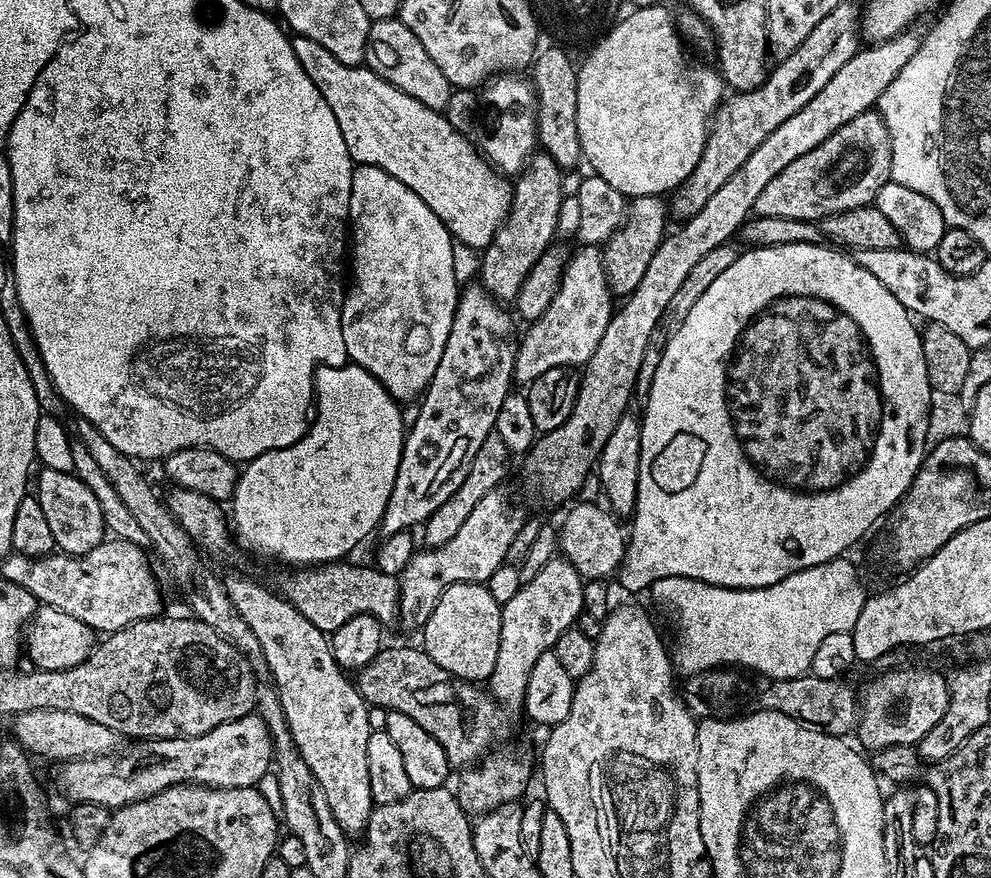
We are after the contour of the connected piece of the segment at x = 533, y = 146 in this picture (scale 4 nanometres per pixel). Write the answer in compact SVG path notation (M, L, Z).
M497 74L479 89L478 104L484 107L475 125L474 143L481 156L505 177L515 177L537 151L536 93L531 83L520 74Z

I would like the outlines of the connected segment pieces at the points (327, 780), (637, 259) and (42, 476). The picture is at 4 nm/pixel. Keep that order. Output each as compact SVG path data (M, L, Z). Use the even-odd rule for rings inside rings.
M230 574L223 577L224 589L227 592L227 597L230 598L230 602L234 604L234 608L238 610L243 618L251 628L251 632L255 638L258 639L260 649L263 652L263 657L266 658L267 665L270 666L270 672L272 674L272 680L276 684L276 688L279 690L279 701L282 702L282 710L286 713L286 720L290 725L290 732L292 738L297 746L297 750L301 754L304 762L310 768L314 778L318 780L318 784L322 788L322 793L326 796L326 802L329 803L330 811L334 814L334 818L337 819L338 826L341 827L342 831L347 834L363 833L365 828L368 827L368 820L374 809L372 803L372 795L370 794L370 774L367 772L366 767L366 742L369 741L372 728L368 722L368 709L369 705L362 698L360 692L356 686L351 682L351 679L345 677L345 671L340 669L338 664L334 662L334 656L332 654L332 645L329 637L322 631L318 630L316 626L308 618L302 617L301 612L294 607L288 600L284 599L279 593L270 592L266 587L254 582L252 579L242 576L240 574Z
M634 196L626 208L624 225L603 241L600 258L608 288L613 297L626 298L642 282L642 274L646 274L646 266L650 266L650 258L654 258L654 250L664 240L669 227L670 208L659 196Z
M41 467L39 471L34 476L34 495L42 506L42 514L46 514L46 523L50 525L50 534L54 534L56 548L65 556L81 556L94 550L94 546L106 539L97 499L71 471L46 467Z

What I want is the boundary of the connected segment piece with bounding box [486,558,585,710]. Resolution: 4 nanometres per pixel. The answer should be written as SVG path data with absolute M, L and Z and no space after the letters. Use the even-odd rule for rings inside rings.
M553 558L550 562L546 562L546 566L542 566L542 570L538 570L538 574L534 574L534 578L523 581L518 594L514 594L514 598L510 598L510 602L506 602L501 607L502 630L498 642L498 662L494 662L494 670L488 675L486 681L489 695L494 700L510 710L523 707L526 682L530 680L530 670L534 670L534 662L538 662L542 654L550 652L558 642L558 638L562 638L564 631L573 627L579 621L576 619L582 616L584 585L585 581L578 574L578 570L574 570L574 566L570 566L568 560Z

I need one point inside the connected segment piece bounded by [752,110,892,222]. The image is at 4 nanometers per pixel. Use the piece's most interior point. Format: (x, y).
(846, 172)

